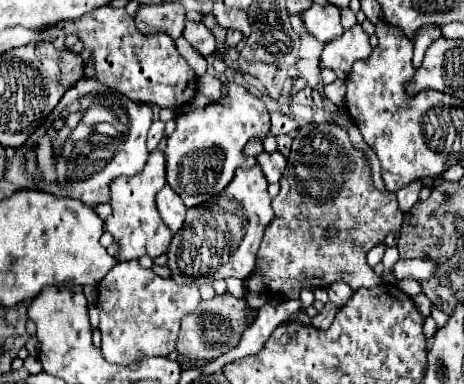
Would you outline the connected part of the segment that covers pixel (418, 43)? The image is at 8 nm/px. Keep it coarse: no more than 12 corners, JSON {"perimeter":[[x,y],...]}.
{"perimeter":[[424,26],[416,32],[412,59],[421,66],[426,50],[441,29]]}

